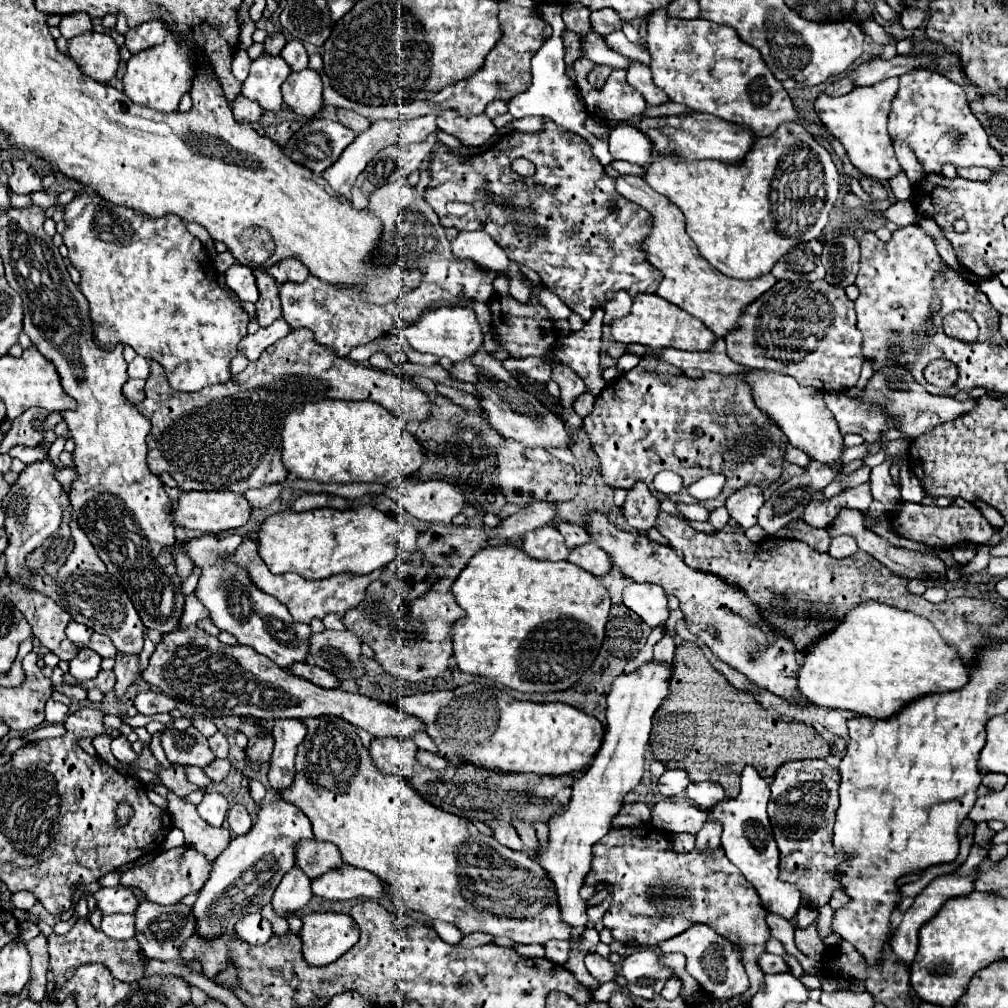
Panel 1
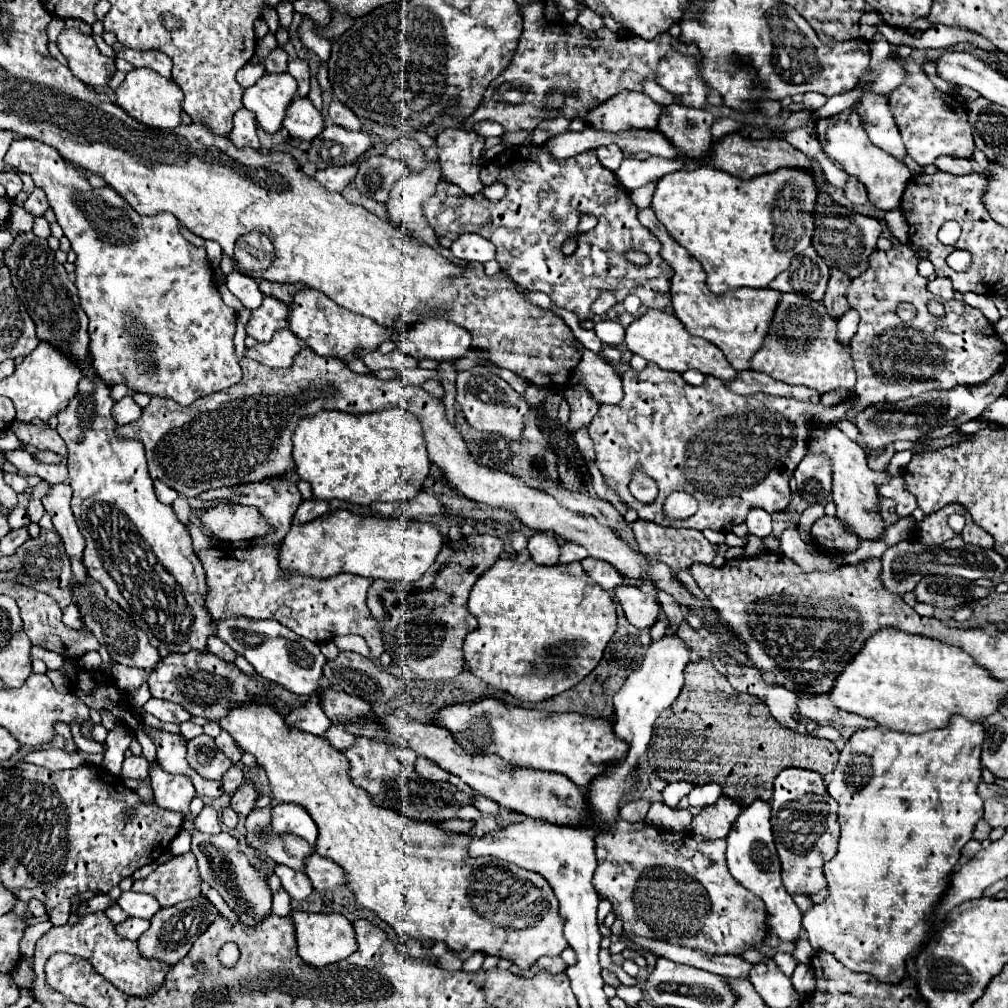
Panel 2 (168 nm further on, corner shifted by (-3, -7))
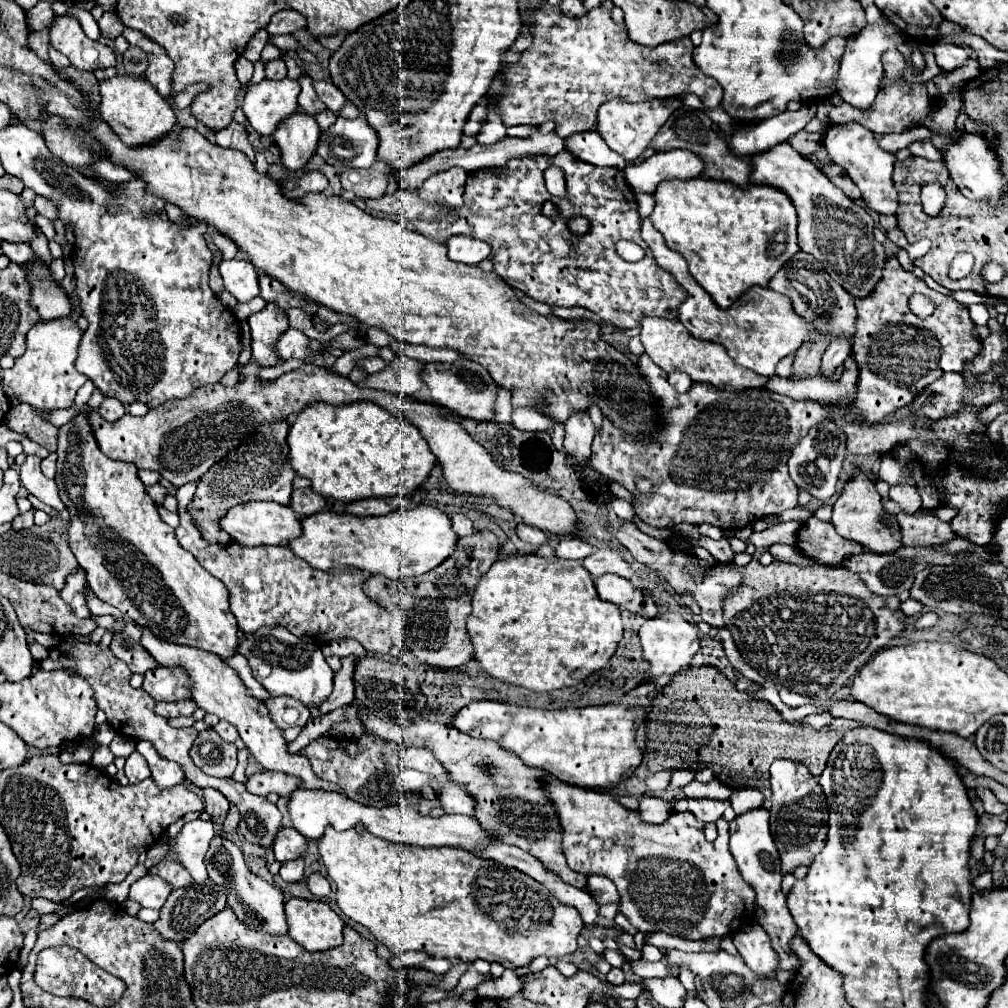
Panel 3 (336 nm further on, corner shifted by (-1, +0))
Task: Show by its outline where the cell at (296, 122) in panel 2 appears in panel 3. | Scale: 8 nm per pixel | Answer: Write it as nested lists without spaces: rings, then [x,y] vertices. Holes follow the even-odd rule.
[[[296,112],[294,116],[286,118],[278,130],[274,132],[274,144],[280,148],[282,164],[286,170],[296,172],[302,170],[312,154],[316,152],[320,128],[314,120],[314,116],[308,116],[306,112]]]

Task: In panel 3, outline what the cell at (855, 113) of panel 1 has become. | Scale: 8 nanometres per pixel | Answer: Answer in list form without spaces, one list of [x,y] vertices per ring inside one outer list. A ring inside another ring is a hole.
[[[856,122],[829,124],[826,127],[824,146],[826,146],[832,162],[842,166],[846,170],[846,174],[852,178],[852,182],[860,188],[862,200],[866,202],[866,206],[870,210],[874,210],[878,214],[896,214],[898,192],[896,192],[894,180],[892,180],[896,156],[882,150],[870,130]]]

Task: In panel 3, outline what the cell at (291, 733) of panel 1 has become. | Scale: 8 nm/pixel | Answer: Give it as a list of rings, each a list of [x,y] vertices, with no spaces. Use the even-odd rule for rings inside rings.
[[[346,656],[342,658],[342,668],[334,674],[334,690],[328,696],[328,700],[322,704],[322,708],[310,710],[312,716],[322,716],[330,710],[342,708],[354,700],[354,664],[358,662],[356,656]]]

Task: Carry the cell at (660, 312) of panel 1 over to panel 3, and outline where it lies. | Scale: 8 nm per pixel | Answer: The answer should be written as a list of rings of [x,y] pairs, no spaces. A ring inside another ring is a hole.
[[[644,318],[642,320],[642,330],[640,330],[640,340],[644,344],[646,354],[656,362],[664,372],[686,372],[694,382],[702,384],[712,384],[720,390],[748,390],[748,388],[764,388],[766,386],[766,376],[758,376],[756,372],[750,372],[748,368],[742,368],[730,360],[726,350],[720,344],[710,344],[702,342],[686,332],[686,328],[678,320],[668,320],[668,318]]]

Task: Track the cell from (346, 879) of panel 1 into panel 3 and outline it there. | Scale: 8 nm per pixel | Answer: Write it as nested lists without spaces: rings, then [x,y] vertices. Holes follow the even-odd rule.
[[[280,828],[278,836],[274,838],[274,844],[272,844],[272,852],[278,862],[286,862],[286,860],[304,856],[306,848],[308,848],[306,838],[294,828]]]

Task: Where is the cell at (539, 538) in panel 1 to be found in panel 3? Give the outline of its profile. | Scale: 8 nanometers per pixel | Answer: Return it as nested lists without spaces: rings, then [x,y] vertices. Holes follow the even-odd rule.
[[[520,522],[520,524],[516,526],[516,534],[518,534],[520,540],[530,542],[530,544],[546,544],[546,542],[548,542],[542,530],[538,530],[538,528],[534,528],[534,526],[528,526],[528,524],[524,524],[524,522]]]

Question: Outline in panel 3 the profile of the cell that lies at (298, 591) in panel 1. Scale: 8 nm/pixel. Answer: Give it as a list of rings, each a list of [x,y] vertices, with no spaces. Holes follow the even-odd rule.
[[[188,482],[176,488],[180,516],[176,540],[184,550],[192,552],[204,570],[224,582],[224,586],[230,590],[230,610],[244,634],[254,634],[262,626],[284,626],[294,636],[304,638],[318,648],[330,644],[332,640],[354,638],[364,646],[366,652],[390,652],[390,612],[386,612],[386,608],[380,604],[374,604],[364,594],[364,574],[358,568],[332,568],[328,572],[314,570],[308,562],[290,552],[288,546],[250,548],[238,542],[230,546],[208,544],[202,540],[188,512],[194,490],[196,482]]]

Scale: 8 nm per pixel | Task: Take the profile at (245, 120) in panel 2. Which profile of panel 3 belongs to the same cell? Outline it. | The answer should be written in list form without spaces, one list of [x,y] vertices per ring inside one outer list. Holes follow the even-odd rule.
[[[230,122],[226,128],[218,130],[214,134],[214,142],[220,146],[220,148],[234,148],[234,150],[240,150],[248,156],[250,162],[254,162],[254,150],[248,142],[248,134],[244,130],[244,126],[240,126],[238,122]]]

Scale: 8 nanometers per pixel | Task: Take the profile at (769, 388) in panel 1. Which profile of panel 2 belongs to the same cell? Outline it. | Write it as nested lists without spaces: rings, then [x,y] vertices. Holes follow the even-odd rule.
[[[816,421],[810,423],[810,439],[808,439],[808,453],[810,455],[828,455],[832,463],[832,499],[838,507],[836,517],[844,521],[844,525],[854,531],[860,539],[876,539],[886,529],[880,515],[874,513],[878,505],[878,489],[880,485],[890,481],[888,471],[872,471],[866,465],[864,449],[848,439],[836,425],[818,425]]]

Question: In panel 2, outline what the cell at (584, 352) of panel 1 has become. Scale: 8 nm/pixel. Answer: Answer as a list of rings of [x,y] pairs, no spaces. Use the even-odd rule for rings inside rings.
[[[576,385],[574,389],[568,389],[564,391],[564,397],[566,401],[570,403],[570,431],[576,431],[578,427],[584,427],[584,425],[590,425],[592,417],[596,415],[598,411],[598,403],[594,401],[592,393],[586,389],[586,385]]]

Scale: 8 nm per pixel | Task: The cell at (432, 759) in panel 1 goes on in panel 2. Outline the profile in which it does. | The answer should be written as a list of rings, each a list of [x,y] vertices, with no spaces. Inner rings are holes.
[[[426,757],[416,759],[416,771],[428,781],[448,781],[448,777],[450,777],[448,771],[442,769],[430,759],[426,759]]]

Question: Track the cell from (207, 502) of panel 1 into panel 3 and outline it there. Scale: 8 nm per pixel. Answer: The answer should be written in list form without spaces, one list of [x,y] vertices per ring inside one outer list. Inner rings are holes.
[[[248,502],[238,504],[226,512],[220,520],[222,530],[226,530],[238,544],[244,546],[288,546],[290,540],[302,534],[300,520],[290,506],[280,506],[276,502]]]

